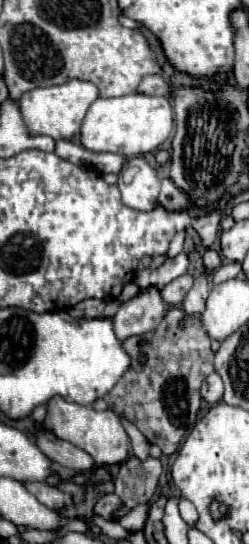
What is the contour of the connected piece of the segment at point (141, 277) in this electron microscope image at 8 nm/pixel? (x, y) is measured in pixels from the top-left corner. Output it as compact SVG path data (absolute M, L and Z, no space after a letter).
M181 252L179 256L165 260L163 266L159 266L157 270L143 270L143 272L137 272L135 282L139 284L141 290L145 290L145 288L149 288L149 286L157 286L157 288L161 290L161 288L163 288L165 284L169 284L171 280L175 280L175 278L187 274L189 264L191 264L189 256L187 256L185 252Z

